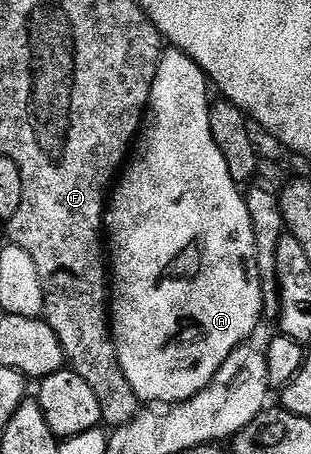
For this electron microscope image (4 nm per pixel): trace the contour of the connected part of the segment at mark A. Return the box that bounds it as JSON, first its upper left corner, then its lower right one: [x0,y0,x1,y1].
[105,47,264,406]

